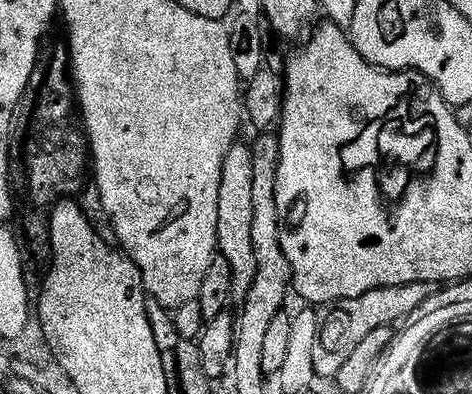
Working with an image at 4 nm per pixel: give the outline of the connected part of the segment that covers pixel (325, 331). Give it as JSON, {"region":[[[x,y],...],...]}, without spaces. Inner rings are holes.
{"region":[[[408,283],[400,287],[380,287],[356,299],[335,301],[318,319],[318,333],[312,354],[316,377],[337,378],[340,367],[344,367],[344,359],[356,351],[357,345],[368,334],[376,331],[376,327],[394,327],[398,325],[397,321],[405,322],[416,311],[416,307],[420,307],[420,303],[424,303],[435,292],[435,283]]]}

